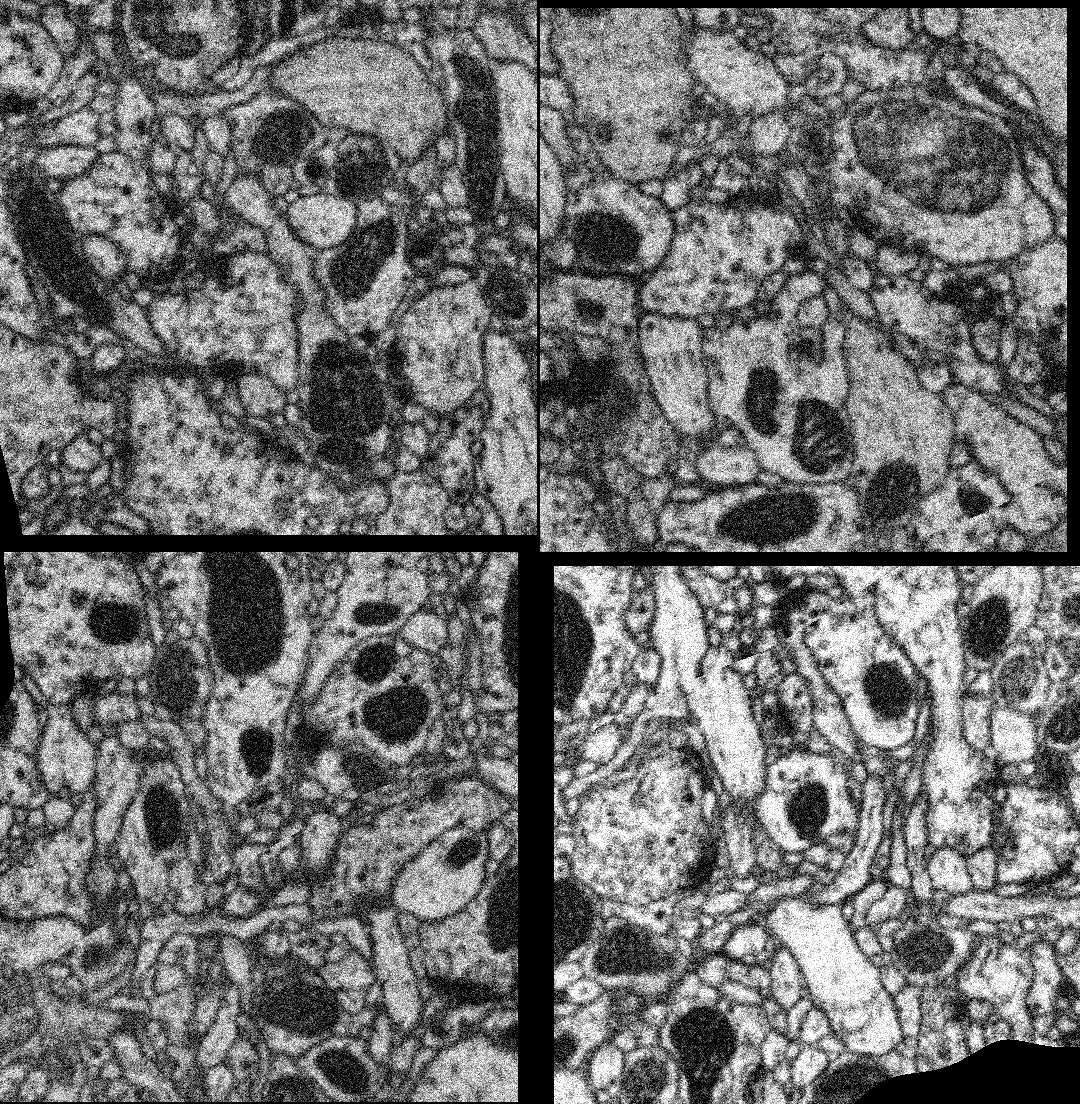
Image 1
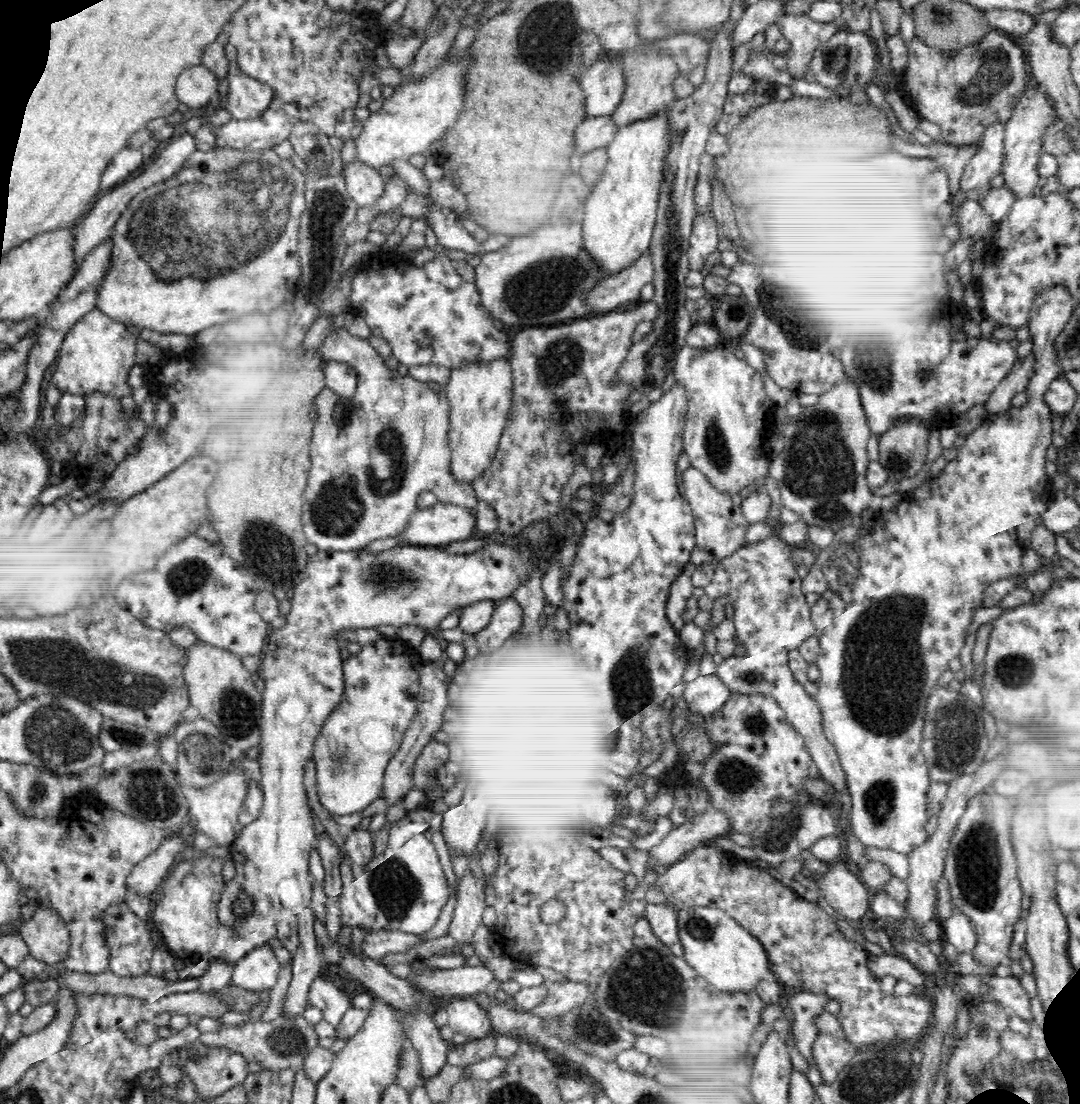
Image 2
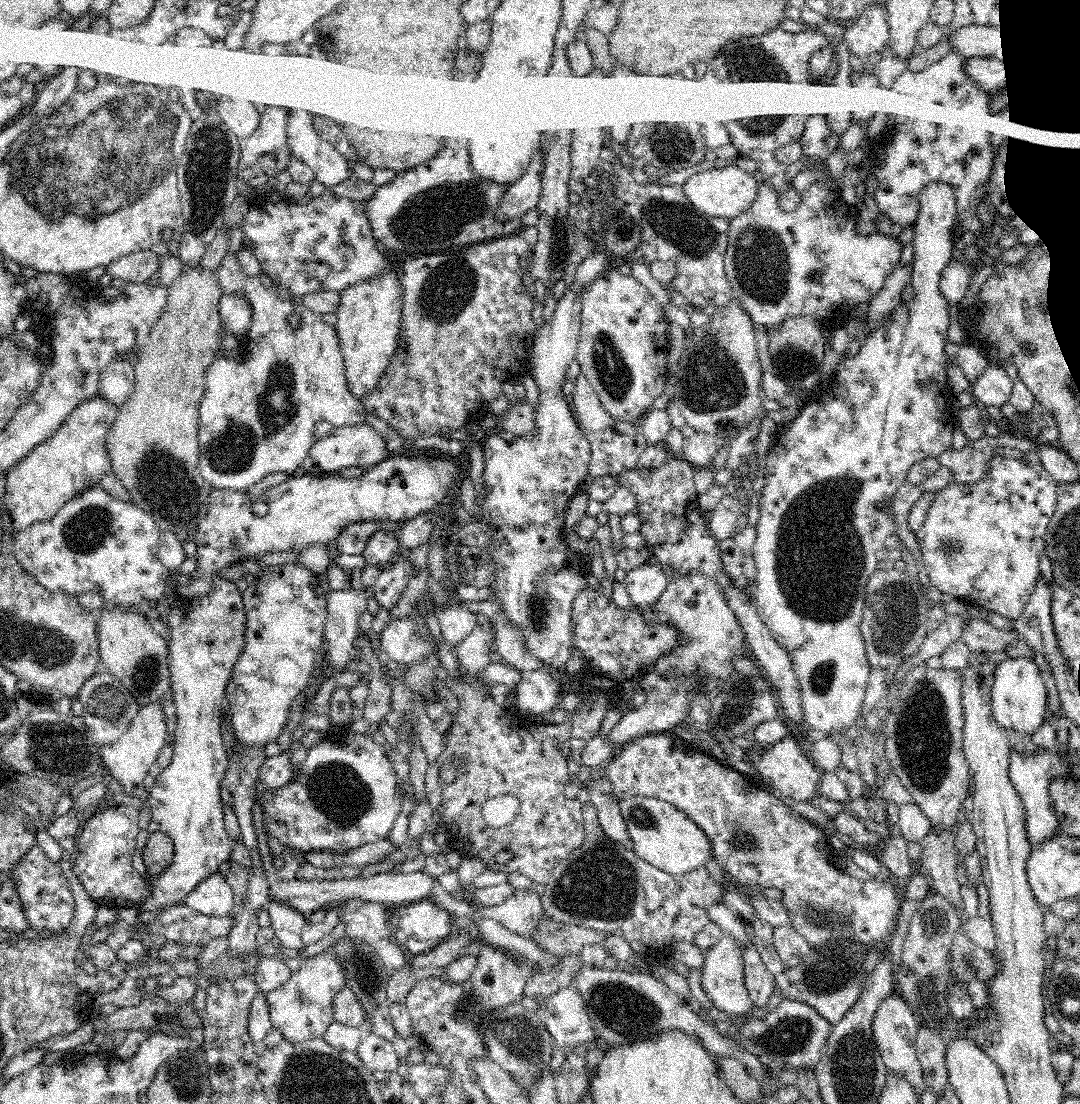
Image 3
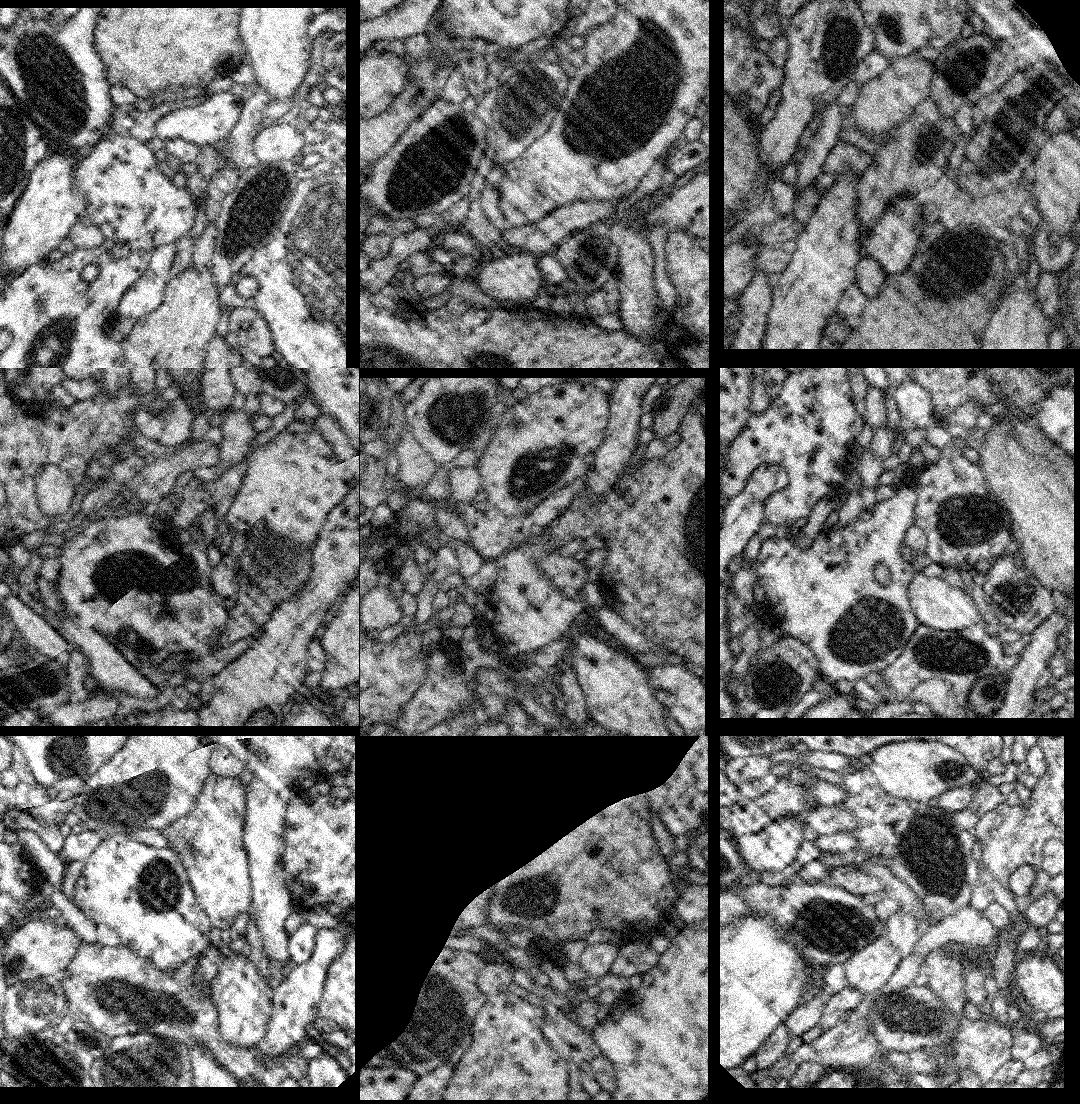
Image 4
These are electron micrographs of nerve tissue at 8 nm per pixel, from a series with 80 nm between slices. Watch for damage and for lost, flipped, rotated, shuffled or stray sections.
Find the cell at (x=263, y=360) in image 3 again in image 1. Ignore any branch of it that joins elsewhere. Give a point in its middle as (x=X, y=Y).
(x=794, y=414)

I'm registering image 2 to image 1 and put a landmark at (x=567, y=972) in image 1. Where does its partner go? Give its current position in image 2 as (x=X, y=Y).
(x=644, y=1041)

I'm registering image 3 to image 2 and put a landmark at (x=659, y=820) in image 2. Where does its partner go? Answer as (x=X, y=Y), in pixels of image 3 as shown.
(x=604, y=715)

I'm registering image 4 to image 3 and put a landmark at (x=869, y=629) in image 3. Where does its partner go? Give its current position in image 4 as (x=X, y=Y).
(x=536, y=127)

